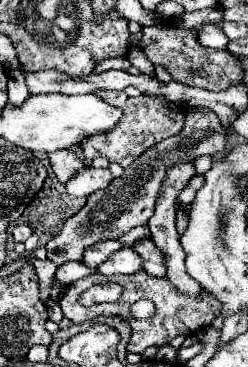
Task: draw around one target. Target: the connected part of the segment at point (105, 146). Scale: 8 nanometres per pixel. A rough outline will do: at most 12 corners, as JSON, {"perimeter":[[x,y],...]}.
{"perimeter":[[97,90],[121,106],[107,134],[81,142],[89,160],[127,168],[185,124],[183,106],[143,94]]}

